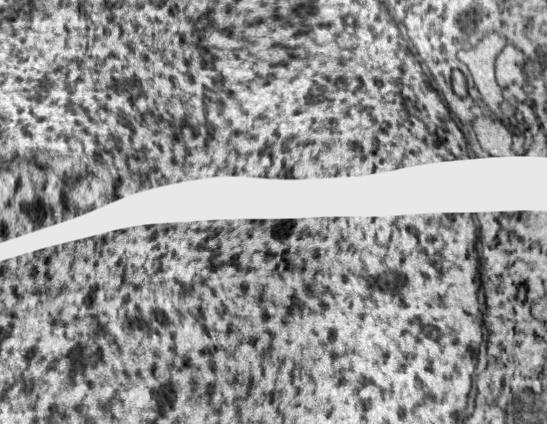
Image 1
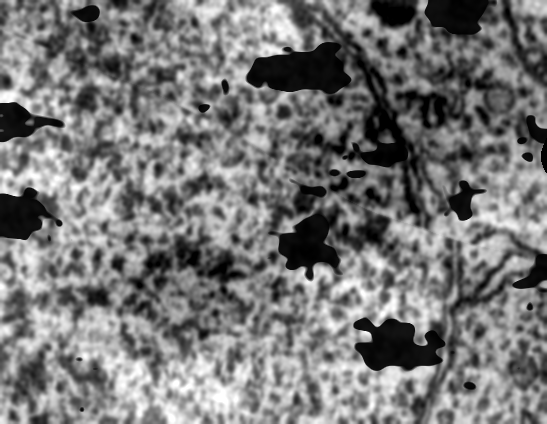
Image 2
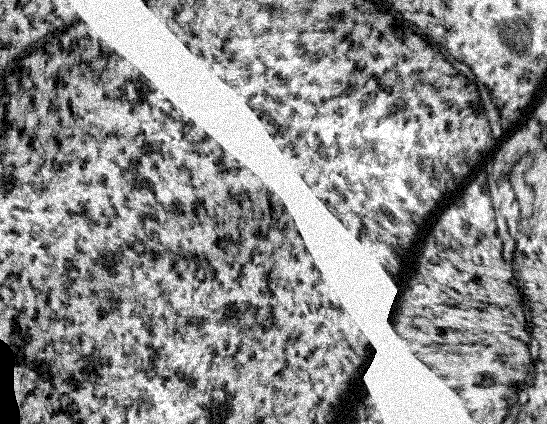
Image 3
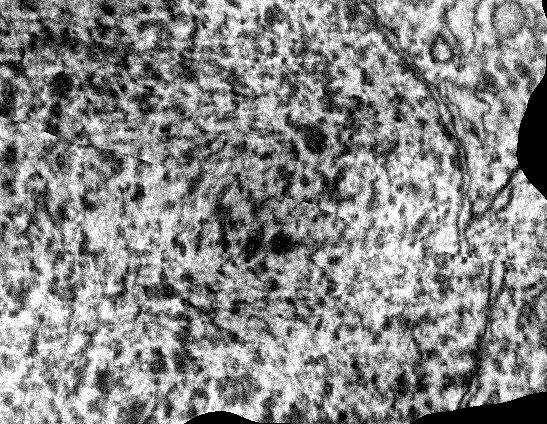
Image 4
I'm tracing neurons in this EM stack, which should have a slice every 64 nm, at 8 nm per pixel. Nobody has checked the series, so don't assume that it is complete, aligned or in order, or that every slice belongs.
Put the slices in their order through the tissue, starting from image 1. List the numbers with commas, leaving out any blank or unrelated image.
1, 4, 2, 3

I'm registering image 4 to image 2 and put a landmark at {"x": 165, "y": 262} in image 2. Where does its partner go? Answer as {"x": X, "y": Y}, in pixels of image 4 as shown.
{"x": 209, "y": 247}

